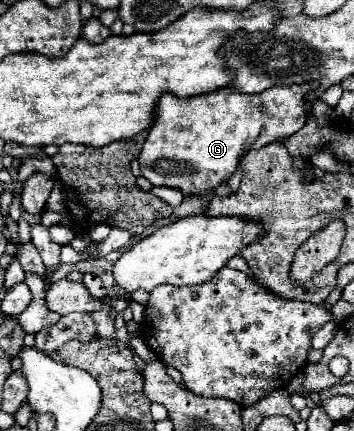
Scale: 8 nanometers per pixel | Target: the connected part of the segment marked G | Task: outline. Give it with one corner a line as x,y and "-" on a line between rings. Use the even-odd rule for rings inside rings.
291,85
291,87
271,87
269,91
247,95
235,89
221,89
199,97
189,99
177,99
167,97
157,105
155,123
149,129
149,137
141,149
139,165
145,179
149,179
153,185
165,185
175,187
183,195
205,195
209,191
215,191
221,183
225,183
235,169
239,167
241,157
249,149
261,149
269,143
283,141
291,135
295,135
309,117
309,101
307,101
309,85

